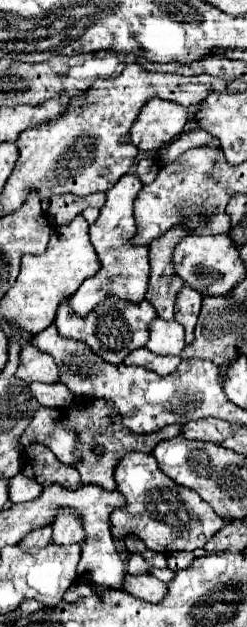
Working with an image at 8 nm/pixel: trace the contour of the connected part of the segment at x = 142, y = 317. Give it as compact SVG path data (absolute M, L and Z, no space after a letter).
M109 299L99 303L99 307L95 309L97 311L91 311L87 317L77 317L67 303L61 303L55 317L55 327L59 335L87 343L103 361L111 365L121 365L131 351L145 347L149 339L149 325L153 319L157 319L157 313L149 301L133 305L121 299Z

